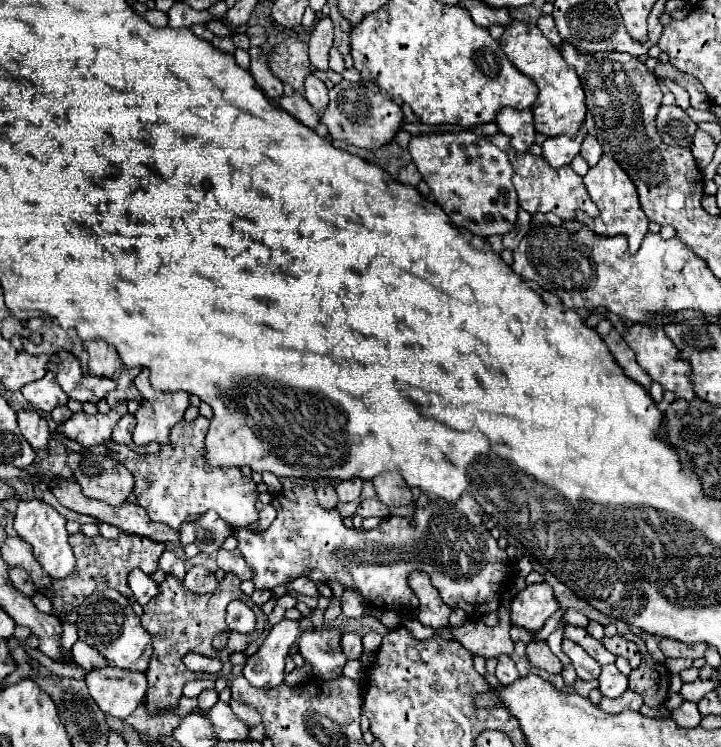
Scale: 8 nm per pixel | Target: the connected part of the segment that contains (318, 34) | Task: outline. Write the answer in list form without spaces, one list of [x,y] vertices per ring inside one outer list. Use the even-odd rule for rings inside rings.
[[[330,17],[318,19],[310,37],[310,63],[316,69],[328,71],[328,51],[332,47],[332,21]]]

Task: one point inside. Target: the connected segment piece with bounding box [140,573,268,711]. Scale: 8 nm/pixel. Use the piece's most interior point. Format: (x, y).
(180, 622)

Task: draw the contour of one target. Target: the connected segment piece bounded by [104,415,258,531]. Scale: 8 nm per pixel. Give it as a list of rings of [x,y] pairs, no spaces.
[[[198,415],[192,421],[182,419],[172,427],[170,443],[160,447],[156,455],[134,453],[128,445],[120,445],[112,439],[104,441],[108,447],[108,457],[116,463],[124,465],[134,475],[134,495],[138,505],[144,507],[152,521],[166,523],[172,529],[180,529],[180,523],[188,517],[198,517],[210,509],[214,509],[228,525],[232,527],[248,527],[256,523],[256,483],[252,477],[244,477],[240,469],[226,467],[226,469],[210,469],[204,465],[204,431],[208,431],[210,419]]]

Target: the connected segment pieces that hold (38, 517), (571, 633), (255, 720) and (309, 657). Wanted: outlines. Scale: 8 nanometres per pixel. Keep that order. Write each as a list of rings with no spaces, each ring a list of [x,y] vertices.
[[[30,499],[30,501],[18,501],[18,511],[14,517],[14,529],[16,533],[32,545],[34,549],[34,557],[42,563],[44,571],[50,577],[56,579],[64,579],[74,571],[76,565],[76,557],[74,551],[68,543],[68,531],[66,531],[66,519],[48,503],[40,501],[40,499]]]
[[[566,625],[564,627],[564,639],[570,639],[570,641],[576,641],[590,657],[594,657],[596,661],[600,661],[600,665],[606,665],[606,663],[614,663],[614,655],[608,653],[608,649],[604,649],[604,645],[594,639],[586,629],[582,627],[574,627],[574,625]]]
[[[232,699],[232,711],[238,715],[240,721],[244,721],[250,728],[256,727],[260,723],[260,715],[258,715],[258,711],[254,707],[242,705],[242,703]]]
[[[314,629],[302,633],[298,651],[312,665],[316,677],[336,679],[342,675],[346,655],[340,649],[340,633],[336,629]]]

